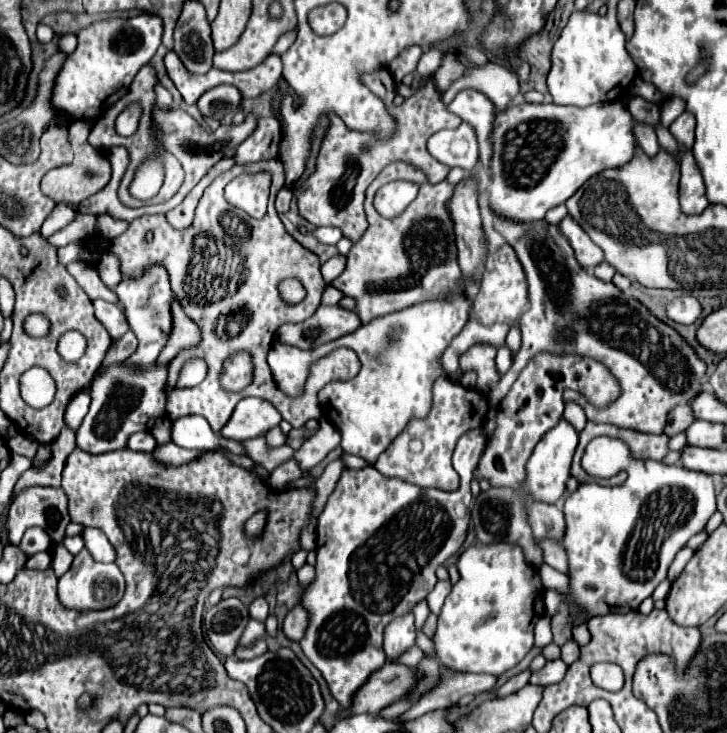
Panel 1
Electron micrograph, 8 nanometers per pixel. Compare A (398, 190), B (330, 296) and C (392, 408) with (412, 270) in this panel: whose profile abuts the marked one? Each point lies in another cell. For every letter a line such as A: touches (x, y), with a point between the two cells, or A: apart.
A: touches (405, 208)
B: touches (338, 289)
C: touches (409, 306)

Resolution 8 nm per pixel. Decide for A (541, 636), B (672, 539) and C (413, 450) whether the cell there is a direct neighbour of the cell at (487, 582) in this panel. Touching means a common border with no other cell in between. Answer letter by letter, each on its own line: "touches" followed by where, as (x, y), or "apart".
A: touches (534, 628)
B: touches (544, 605)
C: apart

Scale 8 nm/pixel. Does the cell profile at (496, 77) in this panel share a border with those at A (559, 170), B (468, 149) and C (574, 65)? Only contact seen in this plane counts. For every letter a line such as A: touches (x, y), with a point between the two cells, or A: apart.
A: touches (506, 107)
B: apart
C: apart

